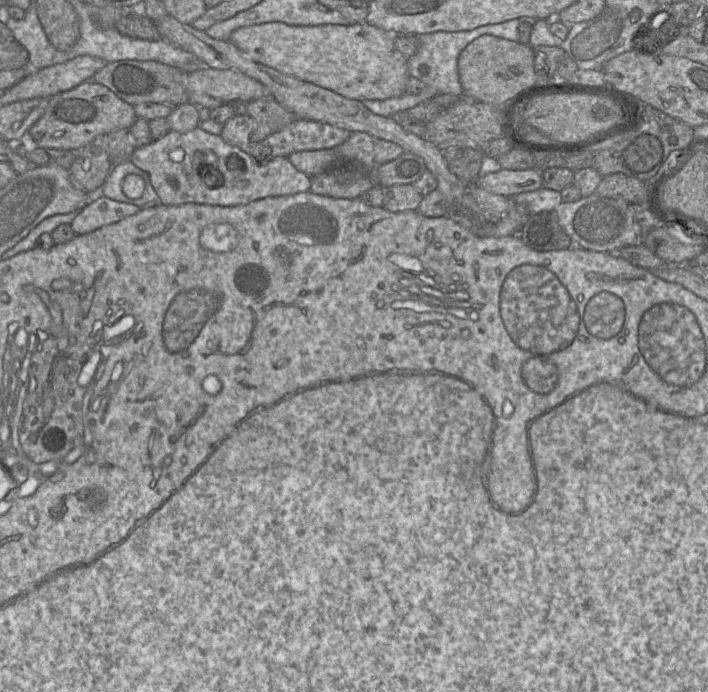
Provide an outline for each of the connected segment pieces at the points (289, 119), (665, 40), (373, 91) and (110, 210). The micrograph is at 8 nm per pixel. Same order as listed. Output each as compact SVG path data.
M271 96L247 102L246 109L247 115L257 122L256 129L250 135L250 141L253 143L261 142L297 119Z
M660 9L650 17L652 24L646 31L640 29L632 40L632 50L644 54L660 54L662 49L679 37L688 34L688 28L683 26L670 14L668 9Z
M270 22L238 28L231 33L229 42L255 62L360 101L401 96L406 93L406 83L410 77L407 58L395 48L393 34L366 23L294 26Z
M100 195L84 206L70 225L76 235L87 234L134 215L140 209L134 204L120 202Z

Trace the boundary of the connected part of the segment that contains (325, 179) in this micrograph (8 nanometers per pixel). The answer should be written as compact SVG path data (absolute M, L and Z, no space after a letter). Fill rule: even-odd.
M352 132L340 145L334 147L339 163L332 168L311 176L309 191L314 194L333 198L358 198L361 194L378 186L375 172L381 165L398 158L404 149L385 139L377 138L365 132Z

